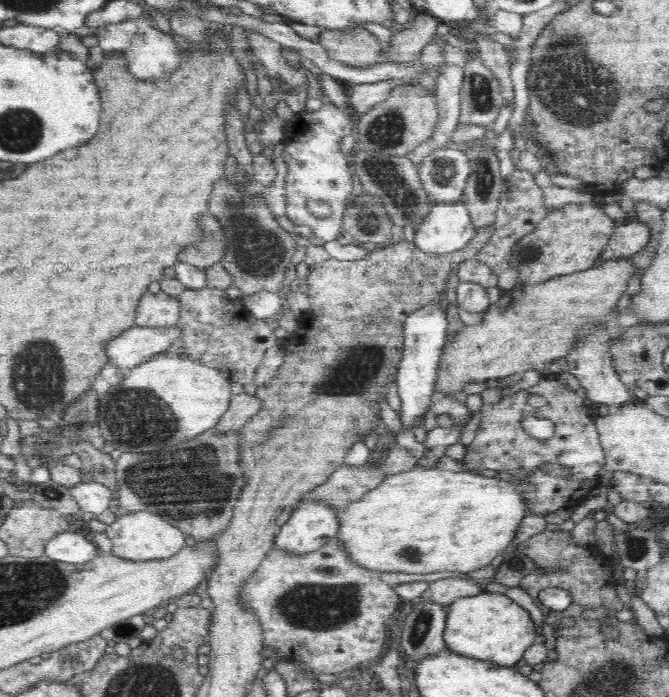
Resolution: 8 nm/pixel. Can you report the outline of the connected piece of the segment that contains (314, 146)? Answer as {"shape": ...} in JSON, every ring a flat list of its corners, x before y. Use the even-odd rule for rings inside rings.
{"shape":[[324,103,324,106,316,112,308,112,306,110,291,113,286,121,285,133,281,143,284,144,284,150,281,153,288,172,286,172,286,204,285,216,295,226,308,226,312,231,312,240,316,243,326,243,338,241,339,237,344,235,343,219,345,209,348,207,351,193,353,192,353,181,351,178,350,167,347,155,340,149,340,140,344,136,353,134,353,125,355,119,347,111,342,111,336,107,334,103],[315,200,316,202,327,202,332,209,332,213,328,218,318,218,308,210,308,202]]}

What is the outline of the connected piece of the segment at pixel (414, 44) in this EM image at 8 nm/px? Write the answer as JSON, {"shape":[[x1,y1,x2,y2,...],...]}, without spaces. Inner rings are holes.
{"shape":[[427,12,418,14,410,29,392,34,391,48,382,48,382,62,408,62,418,59,422,48,430,44,432,38,438,34,436,28,439,22,441,20]]}

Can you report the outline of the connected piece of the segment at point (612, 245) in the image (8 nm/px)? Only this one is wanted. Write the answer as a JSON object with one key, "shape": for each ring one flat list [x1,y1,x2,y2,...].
{"shape":[[643,221,628,222,615,228,609,244,601,253,599,262,626,259,644,249,650,241,651,230]]}

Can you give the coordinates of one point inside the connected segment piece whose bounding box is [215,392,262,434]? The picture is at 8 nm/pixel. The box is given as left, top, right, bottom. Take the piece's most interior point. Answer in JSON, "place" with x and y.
{"place":[242,407]}

